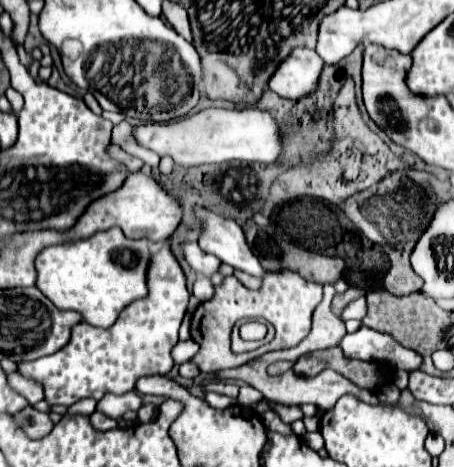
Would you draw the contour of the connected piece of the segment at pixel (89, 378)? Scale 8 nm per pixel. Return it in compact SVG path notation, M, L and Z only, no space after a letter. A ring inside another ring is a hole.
M164 242L164 246L152 256L152 262L148 268L148 296L146 298L136 300L130 306L126 306L122 310L122 314L118 316L116 324L110 328L96 328L88 322L80 322L78 326L74 326L70 342L62 350L54 352L52 356L42 356L32 362L22 362L22 364L18 364L18 370L20 370L20 374L24 374L28 378L36 378L38 382L44 384L44 396L46 396L46 402L50 402L50 404L72 406L82 398L100 400L108 392L112 392L112 394L130 392L130 390L134 390L136 380L140 376L152 376L152 374L164 376L172 370L174 360L172 360L170 352L178 342L178 328L182 324L182 318L186 316L188 298L190 298L190 292L186 288L184 270L180 268L176 256L172 254L170 244Z

